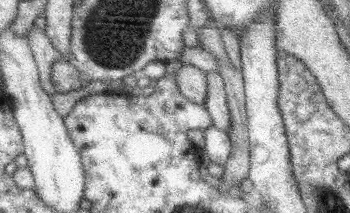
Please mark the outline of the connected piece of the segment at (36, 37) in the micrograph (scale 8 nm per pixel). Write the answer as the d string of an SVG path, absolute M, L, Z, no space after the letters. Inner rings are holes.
M33 28L33 31L27 38L39 68L42 88L49 95L56 94L57 90L52 82L51 70L54 61L62 58L61 54L59 54L58 49L53 45L53 42L48 38L44 30Z

